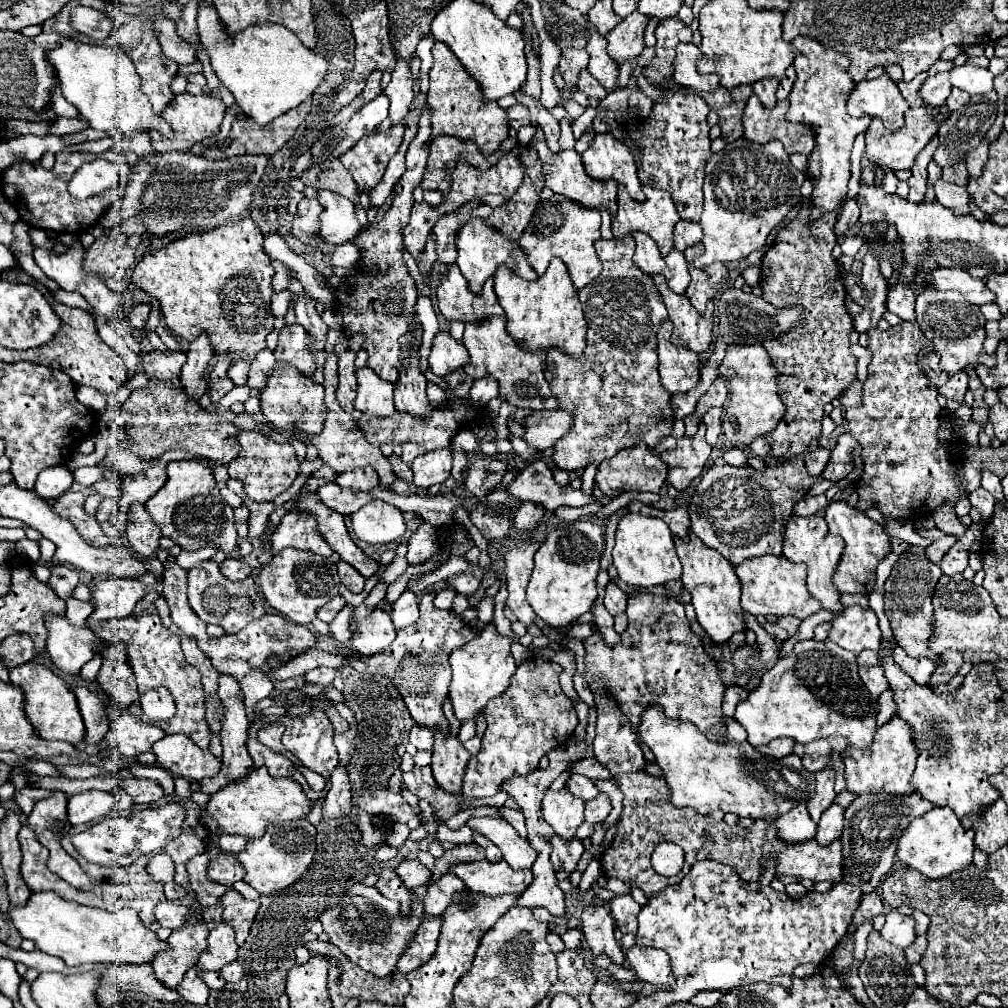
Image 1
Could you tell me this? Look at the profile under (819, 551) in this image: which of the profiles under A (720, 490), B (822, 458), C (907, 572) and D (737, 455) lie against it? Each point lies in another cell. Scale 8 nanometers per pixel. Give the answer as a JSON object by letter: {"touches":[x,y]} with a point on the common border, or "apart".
{"A":{"touches":[782,532]},"B":"apart","C":"apart","D":"apart"}

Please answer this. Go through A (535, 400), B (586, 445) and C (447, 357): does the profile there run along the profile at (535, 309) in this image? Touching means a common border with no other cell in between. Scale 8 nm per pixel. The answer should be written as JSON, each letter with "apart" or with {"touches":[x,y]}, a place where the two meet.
{"A":{"touches":[518,340]},"B":{"touches":[586,332]},"C":"apart"}

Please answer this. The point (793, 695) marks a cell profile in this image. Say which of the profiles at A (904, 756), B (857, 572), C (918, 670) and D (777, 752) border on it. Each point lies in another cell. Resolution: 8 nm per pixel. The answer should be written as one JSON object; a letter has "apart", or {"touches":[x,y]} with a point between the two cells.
{"A":{"touches":[868,746]},"B":"apart","C":"apart","D":{"touches":[777,738]}}

